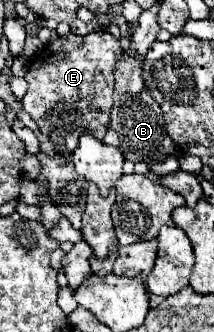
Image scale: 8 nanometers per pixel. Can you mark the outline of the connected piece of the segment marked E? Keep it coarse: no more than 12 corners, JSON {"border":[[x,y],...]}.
{"border":[[68,34],[30,62],[24,110],[64,152],[110,126],[122,54]]}

